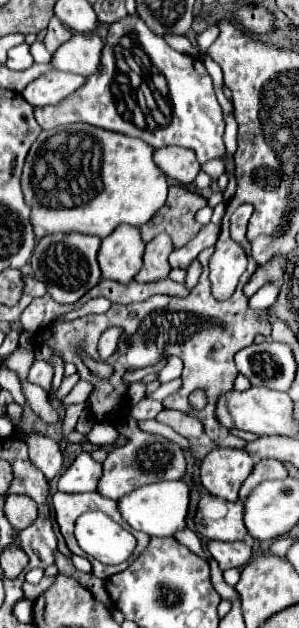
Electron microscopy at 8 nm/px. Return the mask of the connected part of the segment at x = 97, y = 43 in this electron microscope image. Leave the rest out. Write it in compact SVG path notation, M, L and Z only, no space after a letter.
M72 34L68 42L64 42L52 54L52 68L62 72L74 72L80 76L90 76L100 64L104 40L98 34Z

